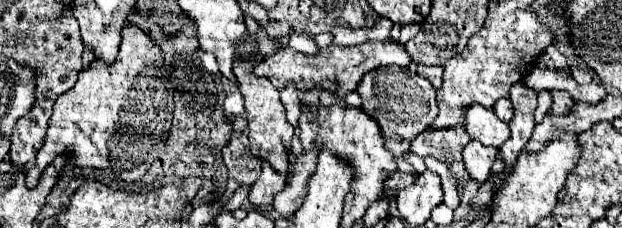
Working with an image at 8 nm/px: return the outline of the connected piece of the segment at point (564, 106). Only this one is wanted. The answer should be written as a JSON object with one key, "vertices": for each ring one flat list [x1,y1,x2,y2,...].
{"vertices":[[549,90,549,92,551,92,551,98,553,98,549,114,567,116,573,110,573,106,575,106,575,100,571,98,571,94,563,92,563,90]]}

